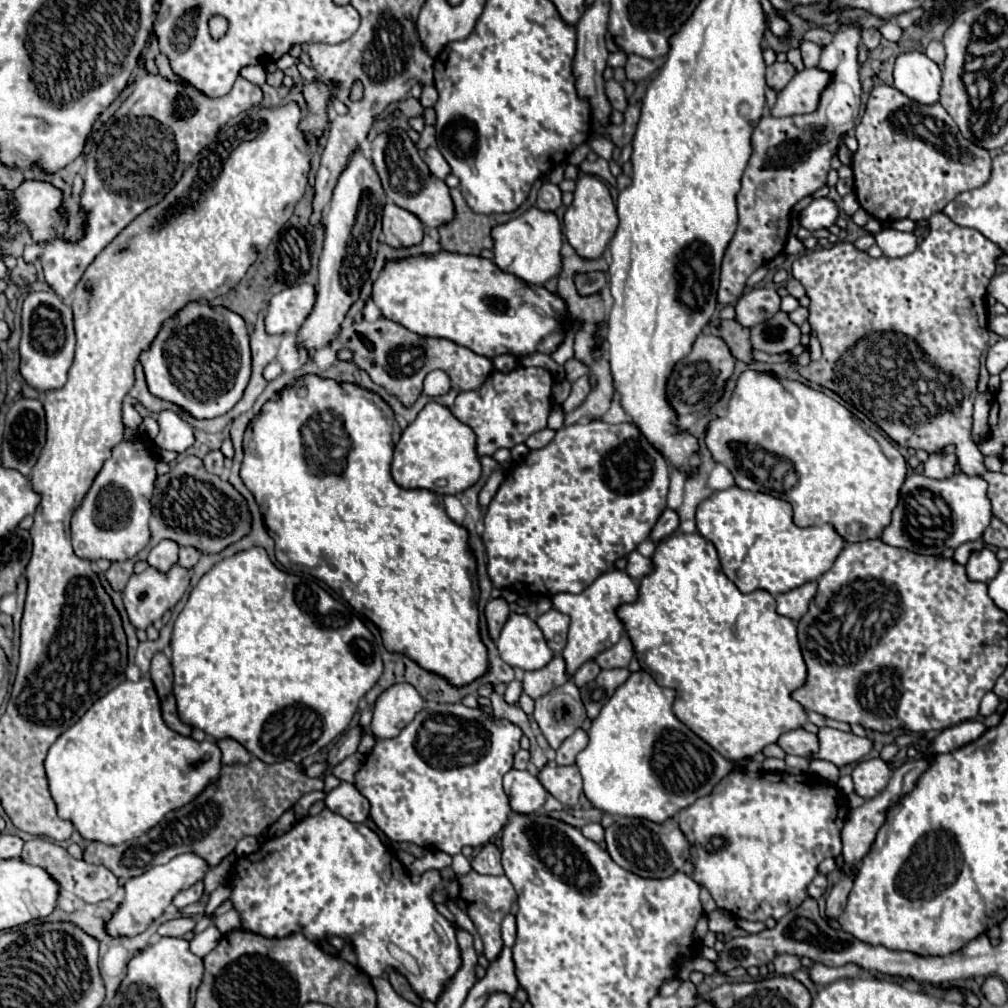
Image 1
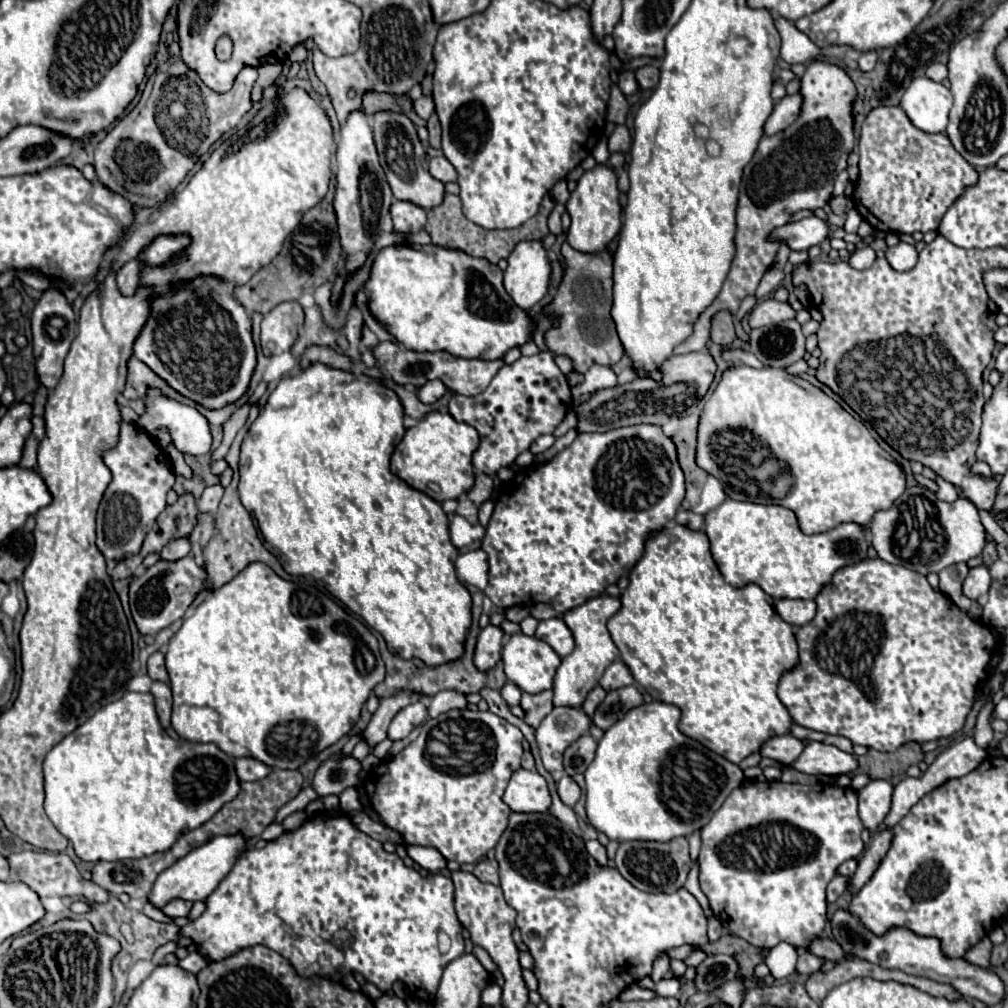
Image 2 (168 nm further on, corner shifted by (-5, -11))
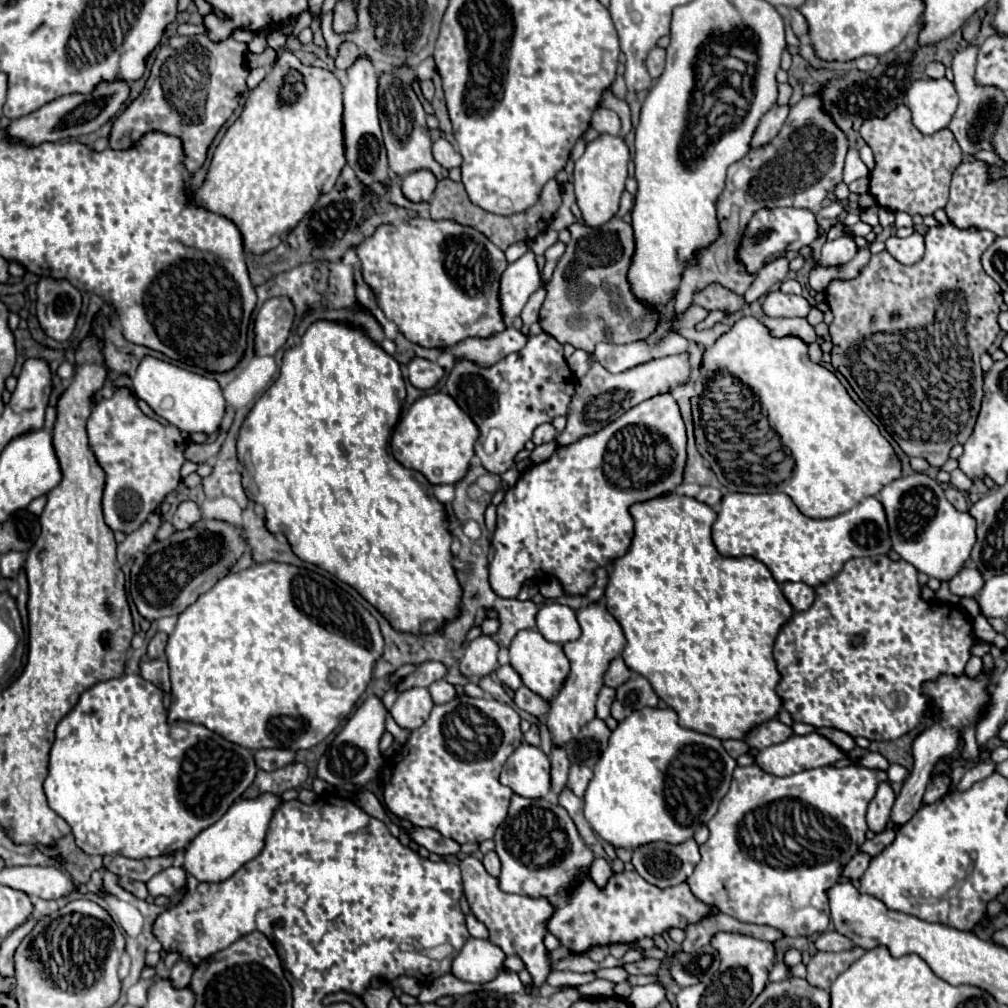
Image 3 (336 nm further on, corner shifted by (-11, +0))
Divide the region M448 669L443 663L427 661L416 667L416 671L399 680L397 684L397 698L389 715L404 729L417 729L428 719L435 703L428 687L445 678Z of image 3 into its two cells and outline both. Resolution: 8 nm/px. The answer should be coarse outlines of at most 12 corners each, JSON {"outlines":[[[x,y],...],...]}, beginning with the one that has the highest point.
{"outlines":[[[427,661],[399,680],[397,694],[445,678],[443,663]],[[427,688],[397,694],[389,715],[412,731],[434,706]]]}

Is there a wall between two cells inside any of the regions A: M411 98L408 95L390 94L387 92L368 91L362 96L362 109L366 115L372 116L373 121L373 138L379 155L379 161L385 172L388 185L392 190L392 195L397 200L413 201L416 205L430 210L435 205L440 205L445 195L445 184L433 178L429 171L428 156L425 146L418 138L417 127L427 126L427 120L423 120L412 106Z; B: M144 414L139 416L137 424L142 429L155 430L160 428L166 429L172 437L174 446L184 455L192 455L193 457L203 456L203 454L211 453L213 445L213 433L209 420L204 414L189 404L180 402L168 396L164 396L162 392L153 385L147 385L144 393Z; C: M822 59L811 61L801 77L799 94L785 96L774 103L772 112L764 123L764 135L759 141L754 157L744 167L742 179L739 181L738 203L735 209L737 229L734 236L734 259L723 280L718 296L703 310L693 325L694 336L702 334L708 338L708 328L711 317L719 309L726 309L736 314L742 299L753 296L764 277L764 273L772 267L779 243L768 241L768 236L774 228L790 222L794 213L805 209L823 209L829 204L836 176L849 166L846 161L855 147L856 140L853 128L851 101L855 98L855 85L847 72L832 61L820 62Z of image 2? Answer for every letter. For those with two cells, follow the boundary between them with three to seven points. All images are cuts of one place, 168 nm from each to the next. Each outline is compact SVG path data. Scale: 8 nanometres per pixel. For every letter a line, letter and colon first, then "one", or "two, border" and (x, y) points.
A: two, border (372, 116), (378, 110), (383, 109), (401, 111), (417, 126)
B: one
C: two, border (799, 92), (801, 95), (801, 106), (795, 120), (776, 133), (764, 135)

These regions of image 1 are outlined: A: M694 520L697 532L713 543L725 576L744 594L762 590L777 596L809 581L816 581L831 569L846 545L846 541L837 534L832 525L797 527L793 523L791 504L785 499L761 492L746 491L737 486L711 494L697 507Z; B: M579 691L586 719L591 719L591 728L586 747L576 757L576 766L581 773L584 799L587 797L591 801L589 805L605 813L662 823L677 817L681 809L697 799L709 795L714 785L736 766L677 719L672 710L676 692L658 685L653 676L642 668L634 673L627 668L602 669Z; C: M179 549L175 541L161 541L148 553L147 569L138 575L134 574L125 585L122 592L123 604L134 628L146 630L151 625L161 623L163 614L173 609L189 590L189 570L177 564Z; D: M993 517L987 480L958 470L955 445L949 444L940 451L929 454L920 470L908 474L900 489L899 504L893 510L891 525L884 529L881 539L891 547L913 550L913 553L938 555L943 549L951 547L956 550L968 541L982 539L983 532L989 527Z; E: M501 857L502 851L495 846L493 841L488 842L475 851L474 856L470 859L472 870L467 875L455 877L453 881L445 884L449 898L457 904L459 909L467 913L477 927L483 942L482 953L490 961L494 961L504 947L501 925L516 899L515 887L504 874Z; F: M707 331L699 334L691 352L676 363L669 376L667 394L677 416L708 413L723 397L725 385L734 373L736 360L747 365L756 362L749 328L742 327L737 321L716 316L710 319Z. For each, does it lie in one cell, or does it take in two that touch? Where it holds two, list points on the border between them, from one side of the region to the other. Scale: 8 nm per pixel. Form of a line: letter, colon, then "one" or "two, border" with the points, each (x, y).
A: one
B: two, border (630, 673), (601, 706), (592, 722)
C: two, border (176, 564), (166, 572), (158, 571), (153, 566), (149, 566)
D: two, border (920, 471), (932, 478), (944, 478), (957, 471)
E: two, border (471, 870), (483, 875), (503, 874)
F: two, border (707, 332), (716, 334), (726, 344), (730, 353), (736, 359)

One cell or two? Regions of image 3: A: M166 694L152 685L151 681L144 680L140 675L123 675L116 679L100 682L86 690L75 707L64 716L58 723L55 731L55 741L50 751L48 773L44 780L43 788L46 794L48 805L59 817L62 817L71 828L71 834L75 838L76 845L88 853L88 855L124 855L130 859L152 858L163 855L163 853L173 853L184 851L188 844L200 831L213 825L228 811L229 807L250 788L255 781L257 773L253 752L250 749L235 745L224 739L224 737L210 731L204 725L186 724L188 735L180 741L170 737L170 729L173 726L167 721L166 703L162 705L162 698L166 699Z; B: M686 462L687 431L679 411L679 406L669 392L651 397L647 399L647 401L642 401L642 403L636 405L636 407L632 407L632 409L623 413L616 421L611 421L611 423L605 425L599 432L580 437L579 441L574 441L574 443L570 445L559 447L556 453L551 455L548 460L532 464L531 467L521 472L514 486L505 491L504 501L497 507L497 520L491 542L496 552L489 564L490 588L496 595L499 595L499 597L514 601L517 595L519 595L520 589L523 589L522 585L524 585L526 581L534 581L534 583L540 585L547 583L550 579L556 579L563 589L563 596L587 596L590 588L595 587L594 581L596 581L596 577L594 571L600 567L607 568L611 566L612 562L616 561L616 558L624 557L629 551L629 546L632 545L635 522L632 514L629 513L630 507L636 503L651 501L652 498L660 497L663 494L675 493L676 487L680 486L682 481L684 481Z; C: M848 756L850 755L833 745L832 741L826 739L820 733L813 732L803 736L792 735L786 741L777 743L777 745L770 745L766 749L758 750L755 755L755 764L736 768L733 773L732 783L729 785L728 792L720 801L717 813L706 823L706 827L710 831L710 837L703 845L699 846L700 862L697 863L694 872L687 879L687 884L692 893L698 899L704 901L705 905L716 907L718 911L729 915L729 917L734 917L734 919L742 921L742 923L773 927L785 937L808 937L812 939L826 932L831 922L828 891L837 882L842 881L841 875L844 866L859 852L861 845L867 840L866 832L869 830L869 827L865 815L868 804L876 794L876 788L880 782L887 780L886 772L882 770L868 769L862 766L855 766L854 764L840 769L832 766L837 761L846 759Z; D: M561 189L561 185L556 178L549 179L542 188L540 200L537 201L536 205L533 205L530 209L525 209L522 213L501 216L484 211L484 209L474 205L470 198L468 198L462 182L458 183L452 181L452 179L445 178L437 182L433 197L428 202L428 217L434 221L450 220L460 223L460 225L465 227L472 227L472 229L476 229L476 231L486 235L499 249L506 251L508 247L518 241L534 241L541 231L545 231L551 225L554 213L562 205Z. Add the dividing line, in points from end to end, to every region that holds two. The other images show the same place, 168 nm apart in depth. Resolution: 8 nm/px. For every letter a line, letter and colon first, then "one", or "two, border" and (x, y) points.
A: one
B: one
C: two, border (755, 764), (777, 776), (791, 774), (804, 768), (824, 765), (831, 766)
D: one

